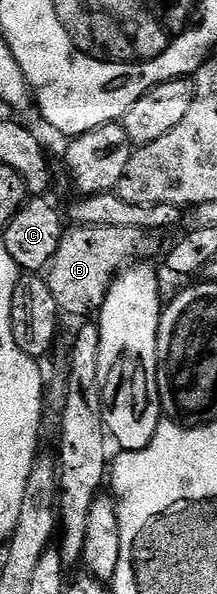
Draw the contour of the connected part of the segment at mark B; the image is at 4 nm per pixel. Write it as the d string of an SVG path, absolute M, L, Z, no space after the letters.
M73 226L61 235L61 243L48 264L44 280L55 296L55 304L62 315L96 315L103 300L117 279L117 275L138 257L141 242L135 228L99 228L98 226Z

